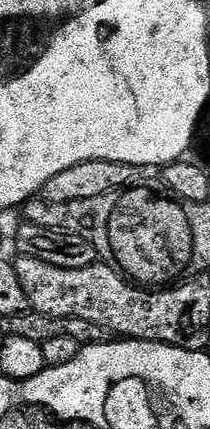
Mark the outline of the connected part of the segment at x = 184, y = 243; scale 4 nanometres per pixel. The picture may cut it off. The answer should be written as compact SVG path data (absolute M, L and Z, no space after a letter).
M144 187L128 188L123 195L124 203L114 204L108 219L108 250L115 257L116 266L130 280L145 287L165 287L192 266L190 219L180 202L155 195Z

